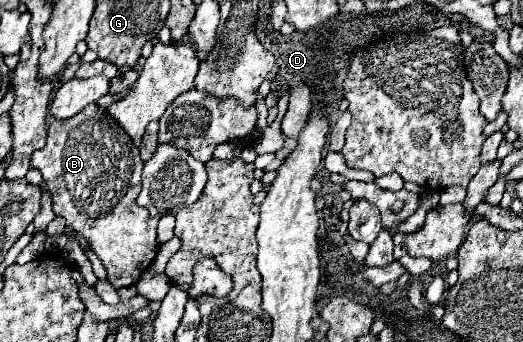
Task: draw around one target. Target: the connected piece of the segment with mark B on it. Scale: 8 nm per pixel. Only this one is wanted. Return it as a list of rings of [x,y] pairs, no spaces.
[[[91,104],[83,108],[83,112],[67,120],[55,120],[49,126],[47,144],[41,150],[33,152],[31,166],[39,168],[45,182],[49,184],[49,192],[53,196],[53,212],[63,216],[79,236],[91,242],[93,252],[99,256],[107,270],[111,286],[133,286],[151,266],[157,254],[157,220],[151,218],[149,212],[135,202],[141,190],[143,160],[139,158],[139,148],[135,148],[131,138],[117,126],[117,122],[107,114],[107,110]]]

